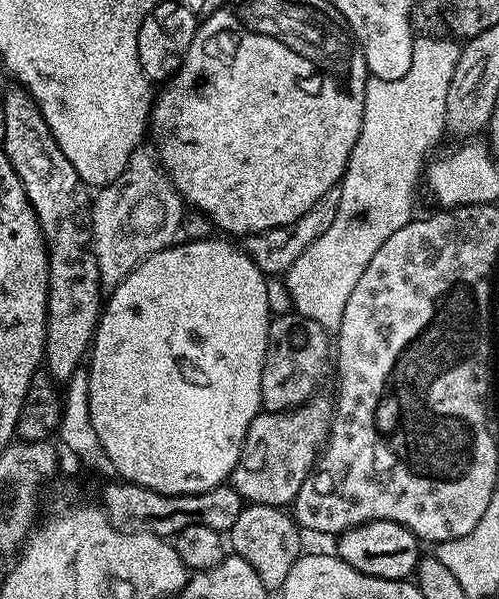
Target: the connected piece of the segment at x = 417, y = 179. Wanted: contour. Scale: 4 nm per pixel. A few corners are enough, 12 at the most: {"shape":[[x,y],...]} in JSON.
{"shape":[[459,43],[367,77],[332,228],[284,275],[297,313],[342,323],[368,260],[415,217],[447,133]]}

